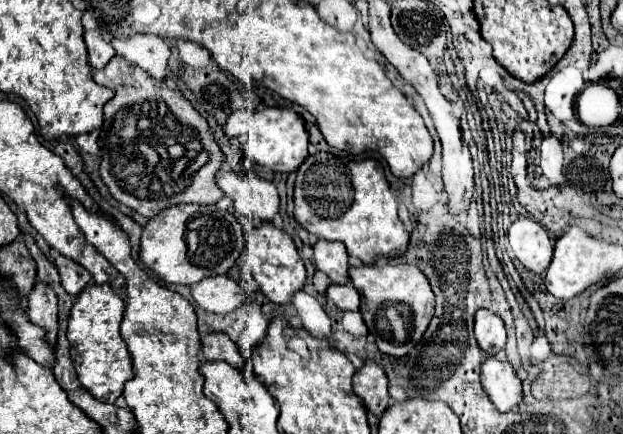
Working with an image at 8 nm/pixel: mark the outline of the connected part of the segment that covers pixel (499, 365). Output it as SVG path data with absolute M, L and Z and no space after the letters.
M489 355L481 367L481 383L499 411L509 411L521 401L521 379L509 363Z

